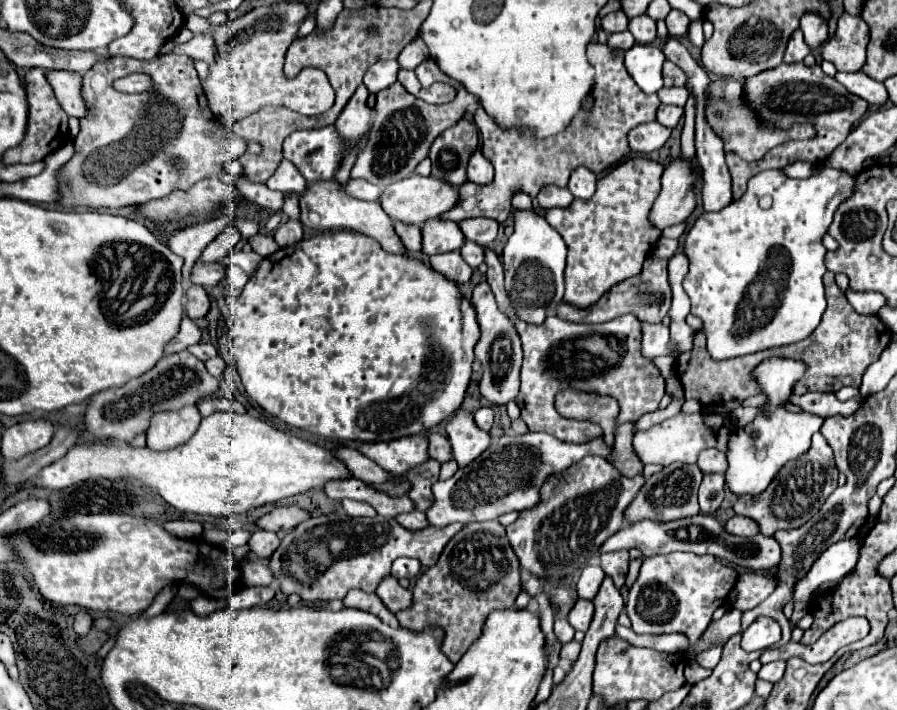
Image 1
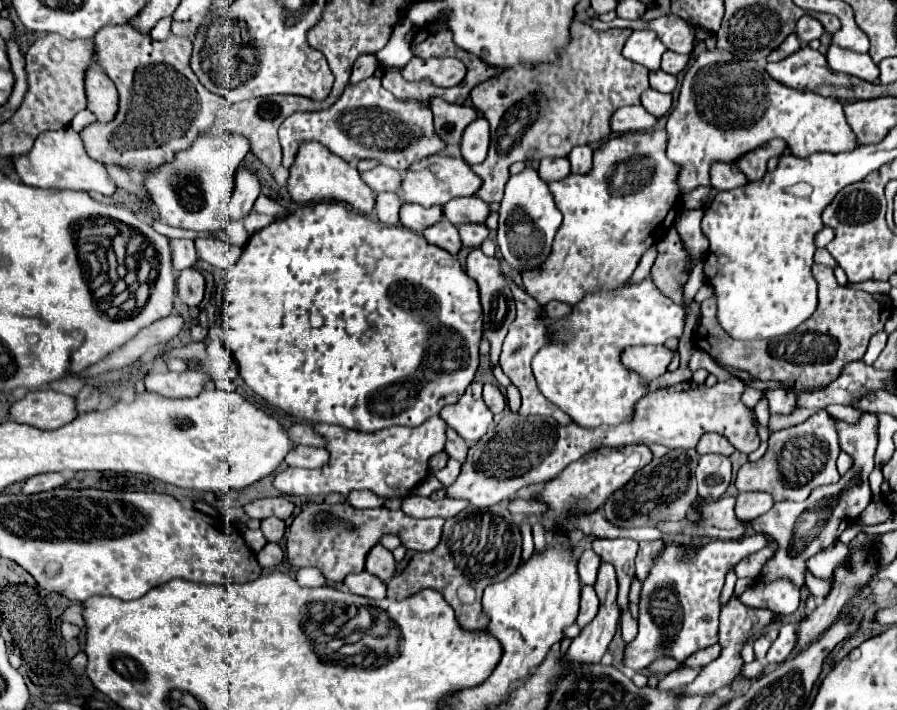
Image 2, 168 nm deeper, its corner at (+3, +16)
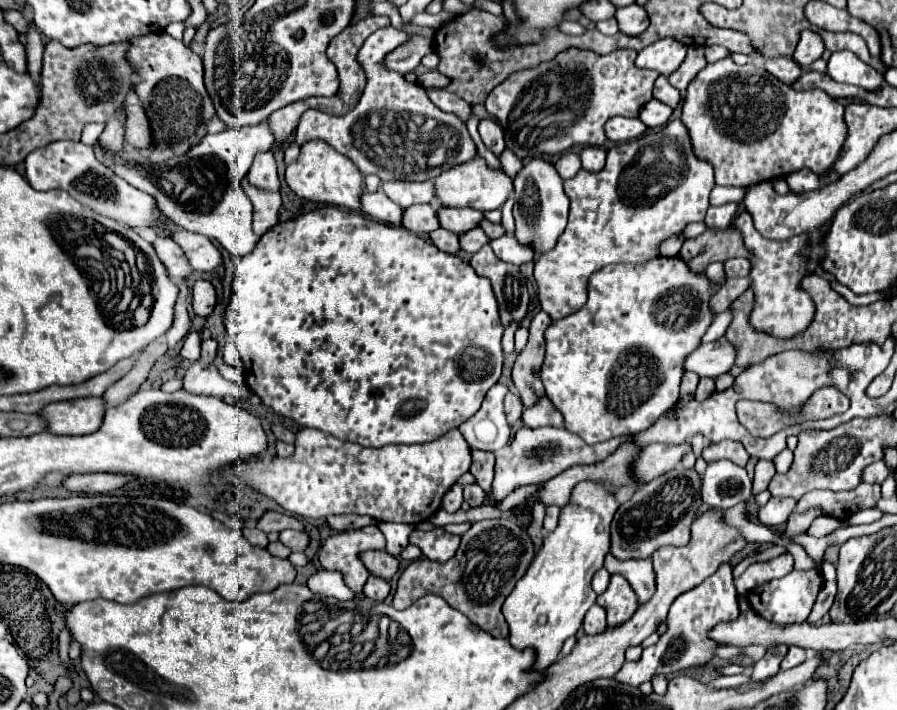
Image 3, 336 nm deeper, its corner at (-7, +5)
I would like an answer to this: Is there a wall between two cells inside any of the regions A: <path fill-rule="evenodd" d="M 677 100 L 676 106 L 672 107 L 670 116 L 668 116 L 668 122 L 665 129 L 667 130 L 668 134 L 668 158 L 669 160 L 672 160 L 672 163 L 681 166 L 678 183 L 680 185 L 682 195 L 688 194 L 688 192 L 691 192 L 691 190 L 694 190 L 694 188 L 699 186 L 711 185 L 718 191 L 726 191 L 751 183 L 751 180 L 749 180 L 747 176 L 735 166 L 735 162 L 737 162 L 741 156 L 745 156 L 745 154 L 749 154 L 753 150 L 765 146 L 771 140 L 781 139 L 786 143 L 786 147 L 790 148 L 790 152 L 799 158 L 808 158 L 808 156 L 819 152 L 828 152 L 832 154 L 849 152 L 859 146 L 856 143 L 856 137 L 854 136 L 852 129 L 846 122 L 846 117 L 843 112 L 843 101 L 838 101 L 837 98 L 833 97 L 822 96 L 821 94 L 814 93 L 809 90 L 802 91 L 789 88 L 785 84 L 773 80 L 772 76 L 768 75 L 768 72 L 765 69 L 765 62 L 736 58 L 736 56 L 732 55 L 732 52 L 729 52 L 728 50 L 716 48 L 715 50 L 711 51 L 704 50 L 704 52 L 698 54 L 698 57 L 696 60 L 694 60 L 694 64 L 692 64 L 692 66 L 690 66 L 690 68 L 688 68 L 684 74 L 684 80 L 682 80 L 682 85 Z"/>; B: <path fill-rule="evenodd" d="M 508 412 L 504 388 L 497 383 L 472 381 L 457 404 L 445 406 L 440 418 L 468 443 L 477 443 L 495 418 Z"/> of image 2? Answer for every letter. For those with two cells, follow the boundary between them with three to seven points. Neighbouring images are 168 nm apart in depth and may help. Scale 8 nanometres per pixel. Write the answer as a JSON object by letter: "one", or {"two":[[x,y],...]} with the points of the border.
{"A":{"two":[[734,163],[716,162],[709,169],[711,184]]},"B":{"two":[[484,383],[482,386],[483,401],[496,416]]}}

